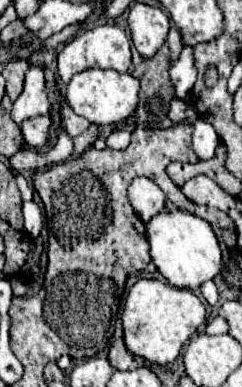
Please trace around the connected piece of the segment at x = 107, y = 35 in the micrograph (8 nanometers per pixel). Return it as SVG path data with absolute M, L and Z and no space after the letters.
M109 23L107 25L89 27L87 31L77 35L71 43L67 43L63 47L63 51L59 53L57 61L59 61L59 75L61 75L61 79L65 83L69 83L75 73L81 73L81 71L93 69L93 67L127 73L131 69L131 37L121 27L109 25Z

